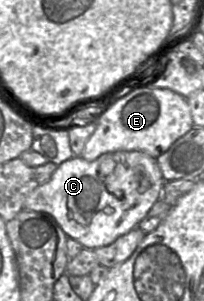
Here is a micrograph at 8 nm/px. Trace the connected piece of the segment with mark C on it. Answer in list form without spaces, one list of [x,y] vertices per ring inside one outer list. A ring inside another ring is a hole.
[[[142,151],[104,153],[94,161],[73,156],[58,165],[48,181],[27,195],[23,210],[50,214],[68,237],[81,243],[84,248],[94,250],[113,243],[118,237],[138,227],[152,206],[162,198],[164,184],[157,159]]]

